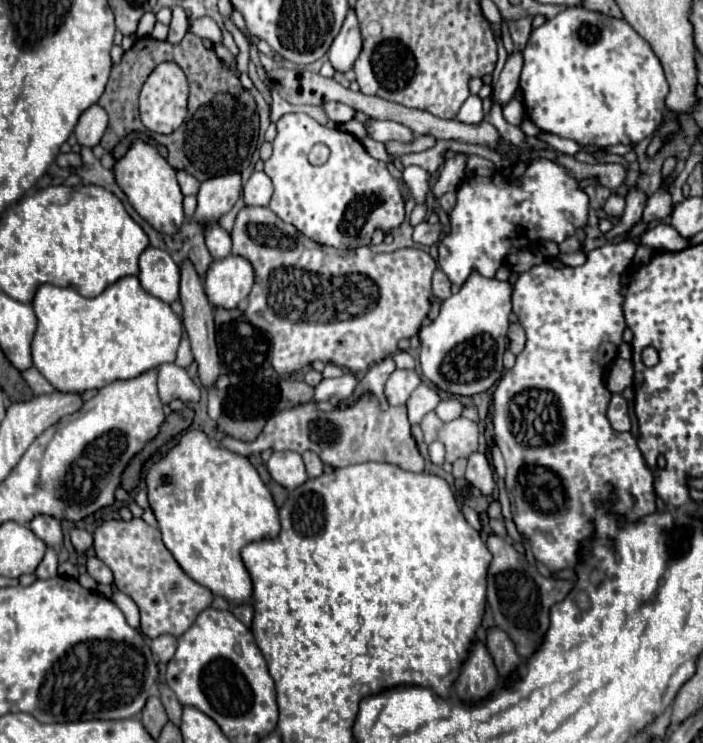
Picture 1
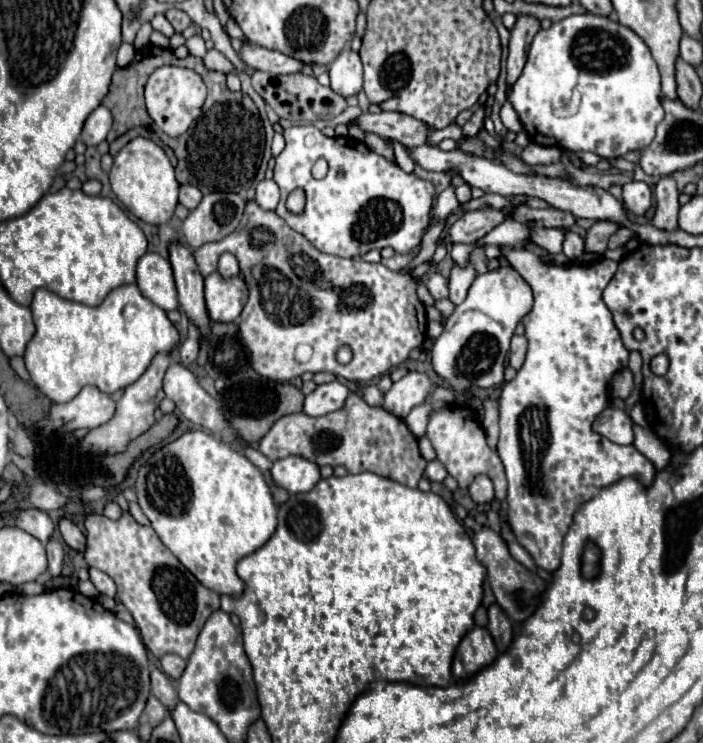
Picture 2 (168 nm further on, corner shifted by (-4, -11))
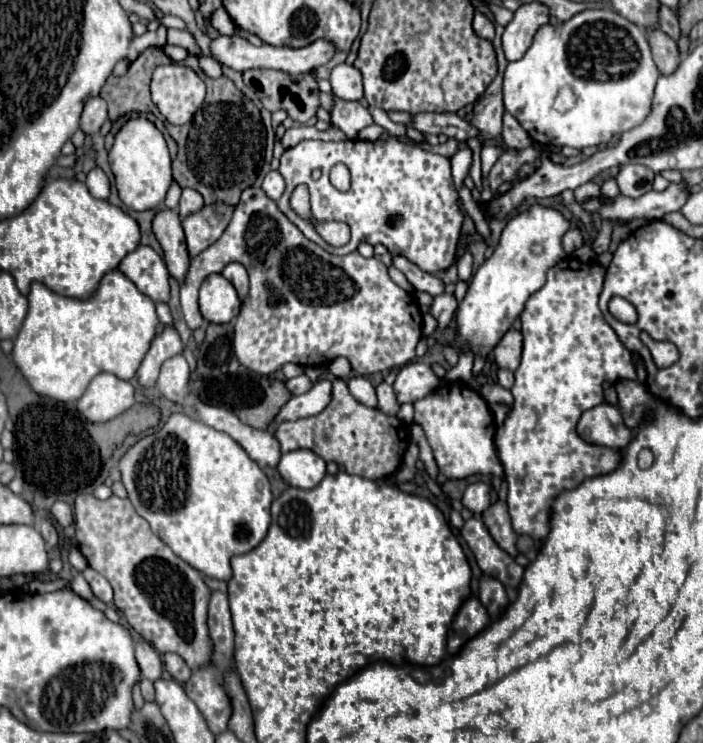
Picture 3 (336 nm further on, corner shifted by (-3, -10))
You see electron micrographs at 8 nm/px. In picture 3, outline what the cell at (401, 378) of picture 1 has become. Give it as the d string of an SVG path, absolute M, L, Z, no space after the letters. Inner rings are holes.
M408 363L400 369L396 381L394 381L394 391L398 405L404 403L414 403L418 399L424 399L430 395L436 387L440 385L438 377L434 375L430 365L424 363Z

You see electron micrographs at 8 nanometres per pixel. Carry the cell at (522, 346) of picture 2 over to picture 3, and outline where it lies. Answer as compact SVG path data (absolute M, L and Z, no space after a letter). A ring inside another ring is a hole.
M510 329L504 339L496 345L496 363L498 367L516 371L520 365L520 357L522 357L522 333L516 329Z

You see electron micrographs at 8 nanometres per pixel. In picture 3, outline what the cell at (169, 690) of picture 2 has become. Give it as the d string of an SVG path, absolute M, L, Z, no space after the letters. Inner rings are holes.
M150 643L136 645L136 661L140 665L142 677L146 677L150 681L158 681L162 677L162 659Z

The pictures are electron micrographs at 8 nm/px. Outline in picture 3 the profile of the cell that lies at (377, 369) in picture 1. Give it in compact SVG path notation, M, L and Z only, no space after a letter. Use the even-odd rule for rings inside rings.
M380 383L376 387L376 393L378 393L378 409L384 411L384 413L388 413L388 415L396 415L398 413L398 403L396 403L392 385Z

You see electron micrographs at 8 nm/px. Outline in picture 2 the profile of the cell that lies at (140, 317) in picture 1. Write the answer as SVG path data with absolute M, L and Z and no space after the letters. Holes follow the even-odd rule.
M123 284L111 290L107 298L93 308L39 288L33 296L31 312L35 334L23 354L25 368L31 384L57 404L73 400L87 384L107 394L127 388L147 370L155 354L167 354L179 342L179 334L165 310L145 300L137 284Z

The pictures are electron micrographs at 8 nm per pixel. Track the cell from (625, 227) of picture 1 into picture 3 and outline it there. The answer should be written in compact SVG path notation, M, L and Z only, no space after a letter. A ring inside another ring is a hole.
M622 165L620 173L616 175L620 193L626 197L640 197L646 191L652 189L654 173L648 171L648 167L640 165Z

